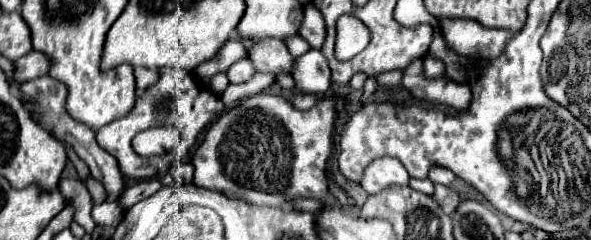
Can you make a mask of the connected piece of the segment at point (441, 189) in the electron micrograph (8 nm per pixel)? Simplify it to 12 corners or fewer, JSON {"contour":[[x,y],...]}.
{"contour":[[435,185],[433,199],[451,215],[459,205],[459,195],[445,187]]}

